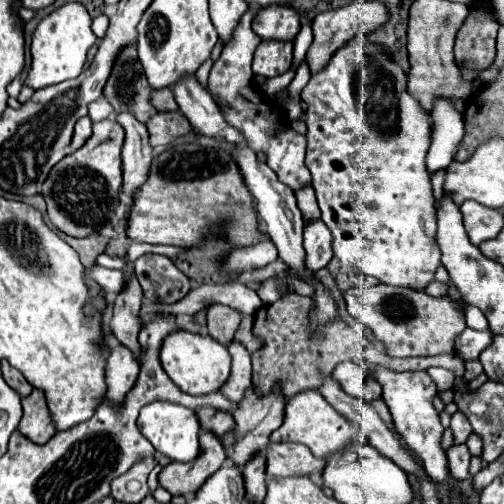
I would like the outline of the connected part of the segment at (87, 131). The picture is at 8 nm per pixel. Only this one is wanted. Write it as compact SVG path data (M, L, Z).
M84 116L84 118L80 118L80 120L76 122L74 138L72 138L70 148L72 148L72 150L80 148L80 146L90 138L90 136L92 136L92 122L90 122L90 118L88 118L88 116Z

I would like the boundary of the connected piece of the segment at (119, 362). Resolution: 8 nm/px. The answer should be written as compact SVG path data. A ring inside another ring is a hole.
M112 344L112 352L106 362L106 400L116 408L124 402L124 396L134 388L140 372L140 364L132 358L132 352L122 344Z

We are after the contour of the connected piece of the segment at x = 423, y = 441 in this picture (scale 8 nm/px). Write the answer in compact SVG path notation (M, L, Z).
M378 368L374 370L374 376L382 386L382 398L390 408L396 432L402 436L404 444L422 460L428 476L438 484L446 484L448 482L446 452L440 448L440 438L444 428L432 404L434 396L438 394L436 384L426 372L390 372L390 370Z

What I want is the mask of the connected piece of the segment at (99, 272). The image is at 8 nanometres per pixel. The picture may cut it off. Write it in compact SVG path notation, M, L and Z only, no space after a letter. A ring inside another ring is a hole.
M94 266L92 270L86 270L86 278L98 282L108 294L120 294L126 290L126 276L122 270Z

